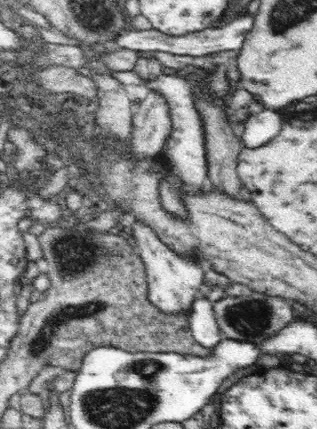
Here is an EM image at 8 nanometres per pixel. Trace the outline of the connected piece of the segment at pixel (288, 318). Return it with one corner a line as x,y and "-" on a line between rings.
246,291
242,296
228,296
215,301
213,310
224,338
260,345
264,339
276,337
280,329
284,329
285,325
296,319
291,302
288,299
268,296
256,291

